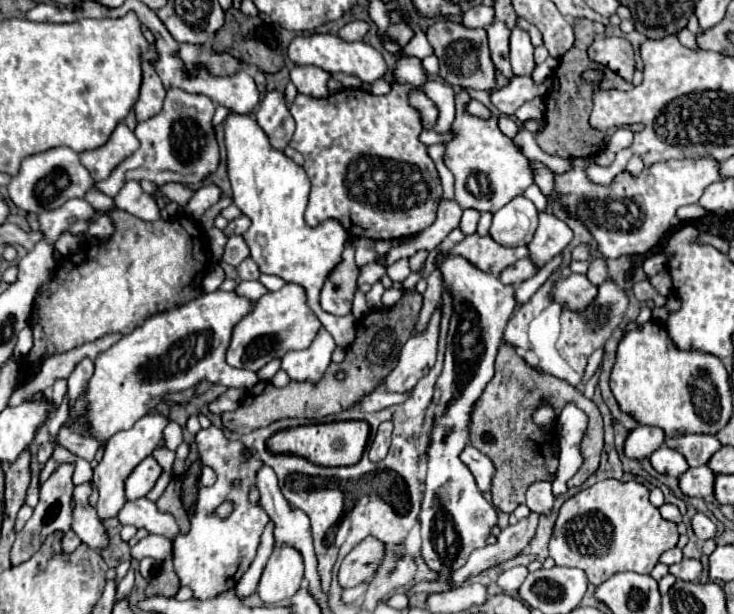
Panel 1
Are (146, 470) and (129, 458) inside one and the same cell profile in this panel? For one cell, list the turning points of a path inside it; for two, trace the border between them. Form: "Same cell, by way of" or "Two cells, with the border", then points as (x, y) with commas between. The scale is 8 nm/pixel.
Two cells, with the border (128, 500), (124, 492), (124, 484), (127, 477), (145, 457), (153, 454)

